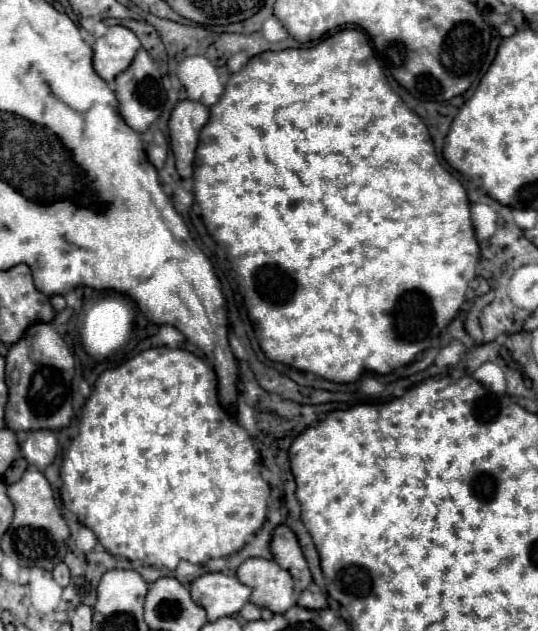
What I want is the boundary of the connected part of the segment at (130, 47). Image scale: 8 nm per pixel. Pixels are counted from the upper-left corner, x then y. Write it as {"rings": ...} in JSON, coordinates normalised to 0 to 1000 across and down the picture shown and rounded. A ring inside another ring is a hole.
{"rings":[[[204,41],[201,51],[171,70],[171,79],[175,111],[190,127],[208,133],[212,124],[249,95],[249,86],[260,79],[260,63],[242,44]]]}

